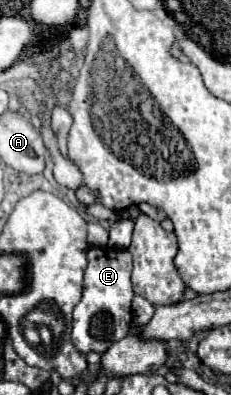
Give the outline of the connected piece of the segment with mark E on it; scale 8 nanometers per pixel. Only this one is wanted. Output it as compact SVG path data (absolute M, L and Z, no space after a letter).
M91 247L87 253L89 265L85 271L83 299L73 309L73 345L81 353L105 353L109 345L121 341L131 329L131 269L133 259L129 251L119 251L111 247Z

